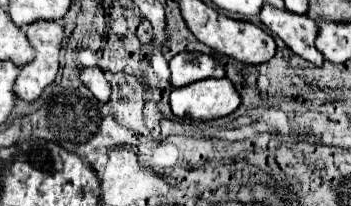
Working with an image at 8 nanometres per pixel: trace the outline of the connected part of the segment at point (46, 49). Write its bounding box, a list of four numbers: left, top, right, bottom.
[17,20,65,100]

